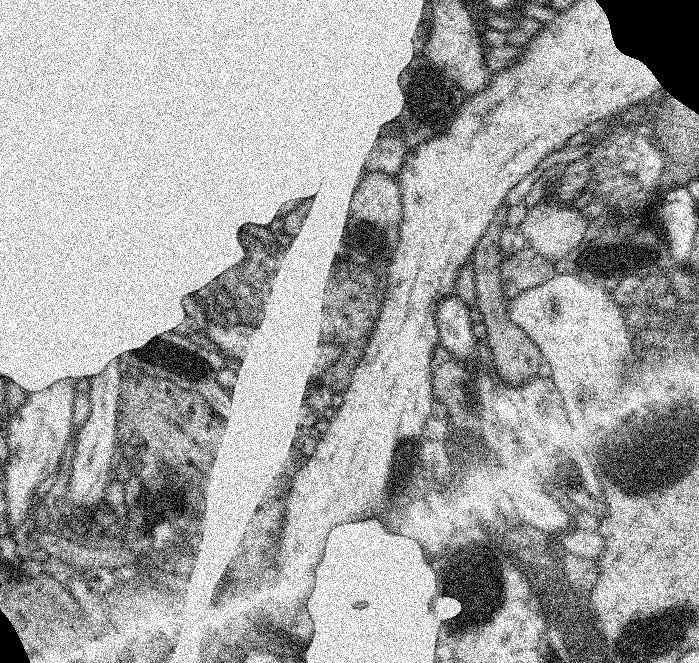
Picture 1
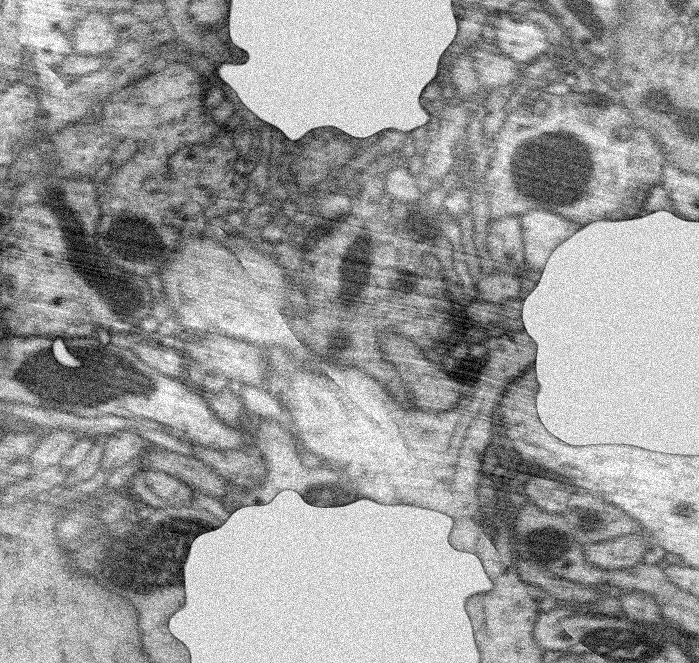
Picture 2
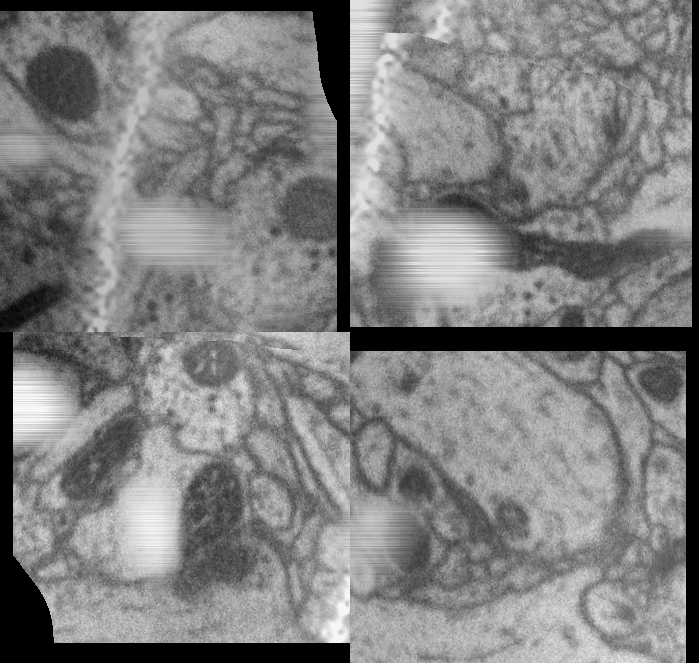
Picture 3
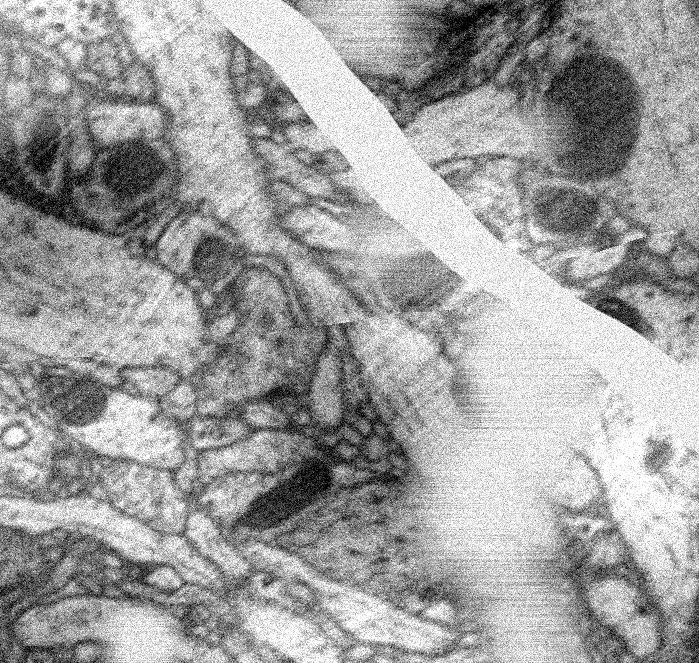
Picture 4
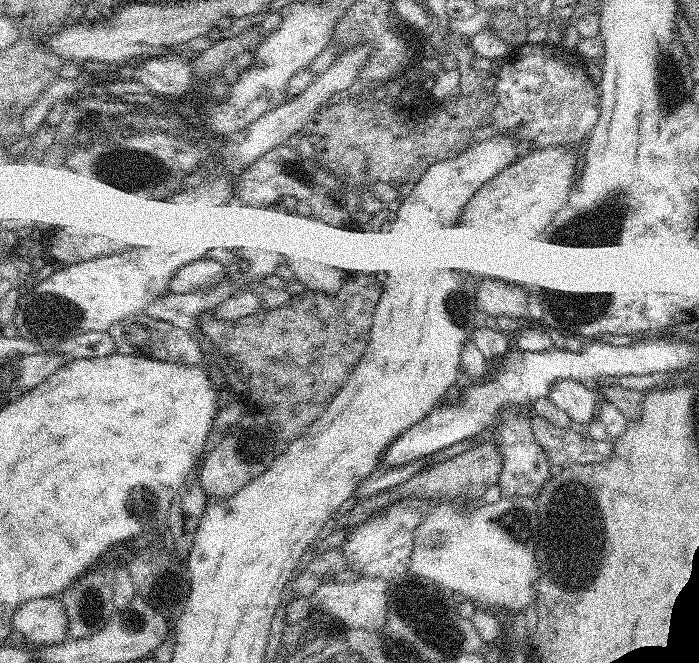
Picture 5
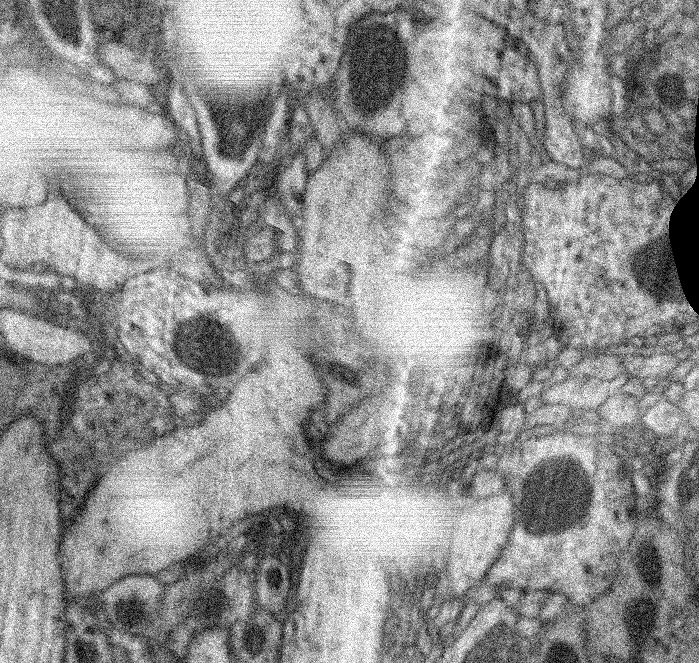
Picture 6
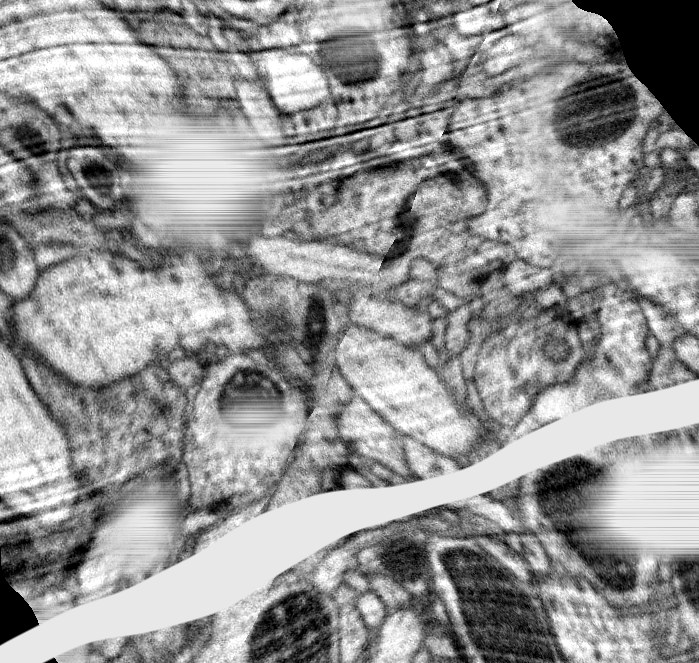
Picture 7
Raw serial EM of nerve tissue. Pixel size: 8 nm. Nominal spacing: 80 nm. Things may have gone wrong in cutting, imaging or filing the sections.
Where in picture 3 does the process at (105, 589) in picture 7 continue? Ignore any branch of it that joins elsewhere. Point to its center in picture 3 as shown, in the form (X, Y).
(103, 404)

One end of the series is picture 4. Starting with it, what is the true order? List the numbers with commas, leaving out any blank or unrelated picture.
4, 1, 5, 3, 2, 6, 7

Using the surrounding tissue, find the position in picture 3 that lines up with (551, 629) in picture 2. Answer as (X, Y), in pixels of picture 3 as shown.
(364, 583)

